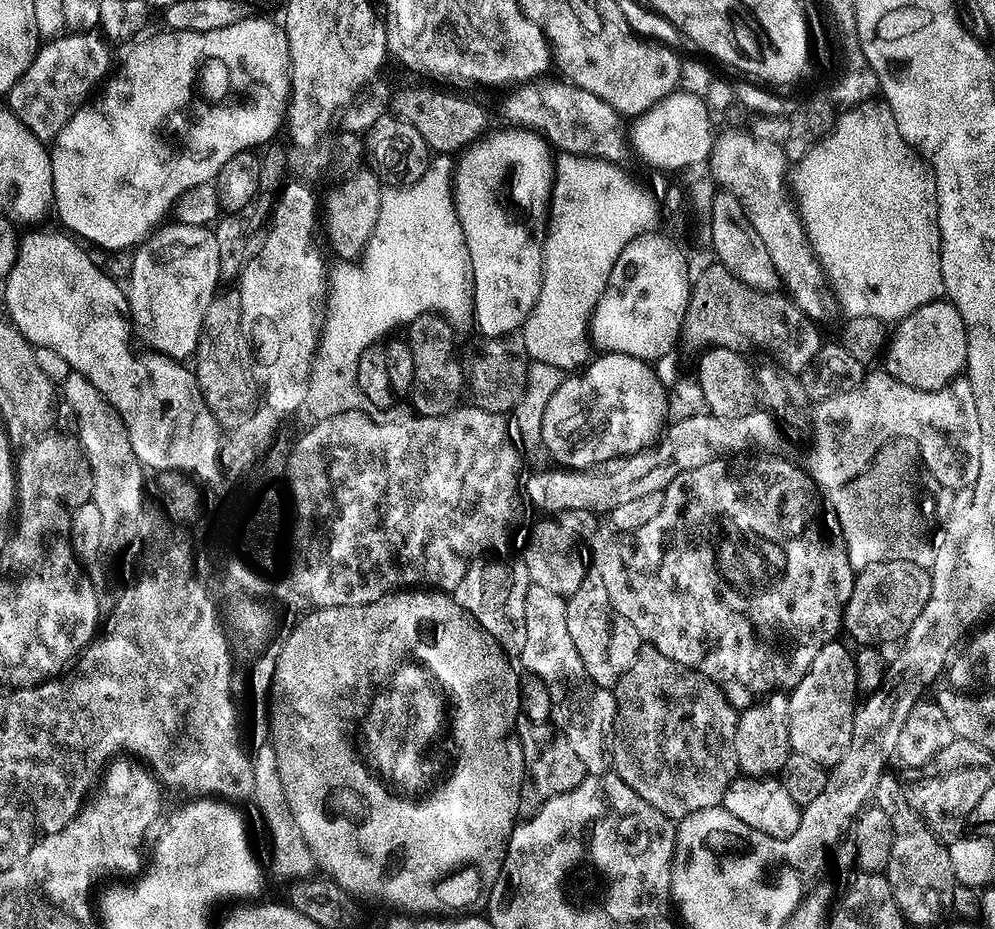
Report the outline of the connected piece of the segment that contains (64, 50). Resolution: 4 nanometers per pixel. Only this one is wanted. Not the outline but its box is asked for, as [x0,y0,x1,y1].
[7,31,113,141]

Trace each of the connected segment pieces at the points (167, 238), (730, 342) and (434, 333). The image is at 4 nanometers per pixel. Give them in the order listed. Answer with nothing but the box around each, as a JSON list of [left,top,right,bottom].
[[126,222,221,361],[682,262,822,374],[406,312,466,416]]

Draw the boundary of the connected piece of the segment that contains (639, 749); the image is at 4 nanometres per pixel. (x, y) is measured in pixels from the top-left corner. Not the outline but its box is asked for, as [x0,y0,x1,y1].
[610,647,740,822]

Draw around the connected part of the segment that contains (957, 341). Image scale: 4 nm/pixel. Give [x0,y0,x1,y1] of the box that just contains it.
[884,300,968,390]

